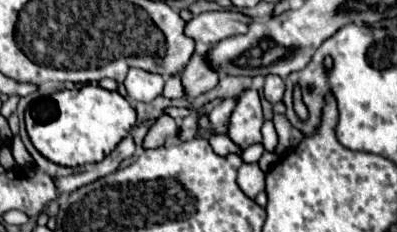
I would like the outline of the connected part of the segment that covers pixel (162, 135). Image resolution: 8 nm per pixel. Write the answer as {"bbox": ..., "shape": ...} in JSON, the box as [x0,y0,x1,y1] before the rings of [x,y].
{"bbox":[143,116,179,150],"shape":[[[159,116],[155,126],[147,132],[145,140],[143,140],[143,148],[145,150],[155,150],[165,146],[167,142],[173,142],[179,134],[179,128],[175,124],[175,120],[171,116]]]}

